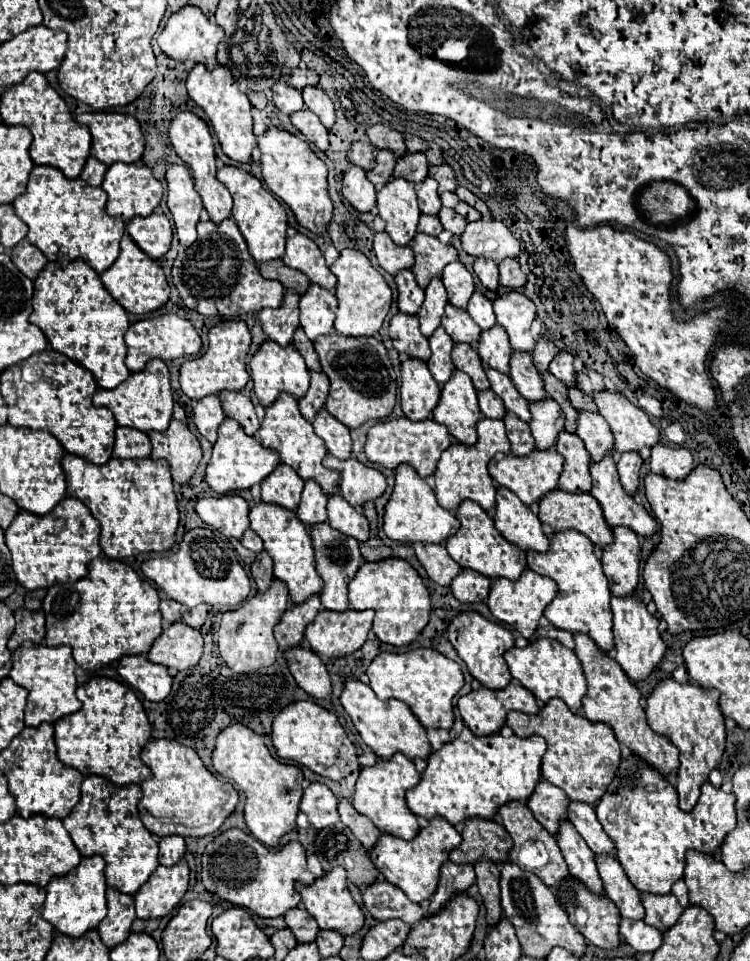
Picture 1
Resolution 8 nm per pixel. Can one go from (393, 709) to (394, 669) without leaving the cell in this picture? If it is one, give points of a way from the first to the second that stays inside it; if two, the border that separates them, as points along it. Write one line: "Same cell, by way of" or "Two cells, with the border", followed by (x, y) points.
Two cells, with the border (370, 686), (379, 700), (397, 699), (404, 702), (418, 718), (418, 723), (421, 723), (422, 727), (426, 729)

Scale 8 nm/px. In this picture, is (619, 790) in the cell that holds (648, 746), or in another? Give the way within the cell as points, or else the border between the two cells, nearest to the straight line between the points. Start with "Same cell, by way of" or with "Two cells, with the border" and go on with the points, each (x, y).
Two cells, with the border (631, 754), (643, 759), (653, 770), (657, 770), (663, 776), (671, 779)

